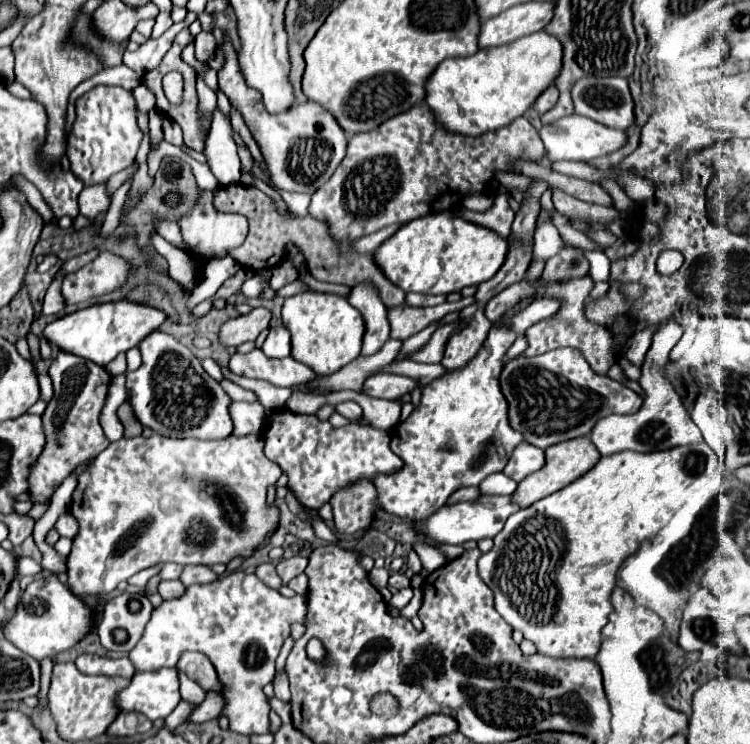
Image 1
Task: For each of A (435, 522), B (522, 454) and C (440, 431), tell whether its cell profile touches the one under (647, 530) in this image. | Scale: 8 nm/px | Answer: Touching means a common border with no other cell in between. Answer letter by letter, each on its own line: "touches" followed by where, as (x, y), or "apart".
A: touches (504, 524)
B: apart
C: apart

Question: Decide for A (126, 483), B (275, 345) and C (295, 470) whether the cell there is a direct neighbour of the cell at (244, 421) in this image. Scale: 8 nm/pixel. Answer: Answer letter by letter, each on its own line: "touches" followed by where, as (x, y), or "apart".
A: touches (245, 435)
B: apart
C: touches (265, 422)

